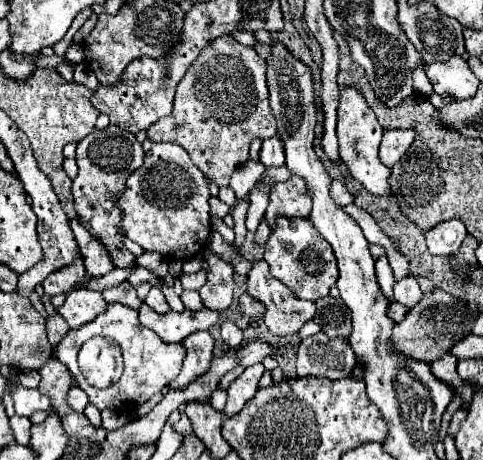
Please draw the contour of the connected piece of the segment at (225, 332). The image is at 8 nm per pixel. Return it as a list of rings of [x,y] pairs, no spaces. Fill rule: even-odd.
[[[224,319],[220,323],[220,331],[222,331],[222,339],[228,343],[228,347],[238,347],[242,343],[242,329],[236,327],[236,323],[232,323],[230,319]]]

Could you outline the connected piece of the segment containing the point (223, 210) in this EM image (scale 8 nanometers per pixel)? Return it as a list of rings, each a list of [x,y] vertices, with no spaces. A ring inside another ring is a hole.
[[[210,197],[210,213],[216,217],[224,217],[230,213],[230,207],[224,201],[220,201],[218,197]]]

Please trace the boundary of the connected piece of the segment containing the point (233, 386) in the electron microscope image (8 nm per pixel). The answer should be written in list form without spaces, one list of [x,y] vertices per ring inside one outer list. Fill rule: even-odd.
[[[256,363],[252,367],[246,367],[230,385],[228,385],[228,403],[224,409],[226,417],[236,415],[238,411],[242,411],[244,403],[256,393],[258,389],[258,381],[264,373],[264,365]]]

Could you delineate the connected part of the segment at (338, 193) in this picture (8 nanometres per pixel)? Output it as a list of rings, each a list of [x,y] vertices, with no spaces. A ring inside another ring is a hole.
[[[332,181],[332,185],[330,185],[330,195],[332,195],[332,199],[334,199],[340,207],[344,207],[344,205],[348,205],[348,203],[354,201],[354,195],[346,189],[344,181]]]

